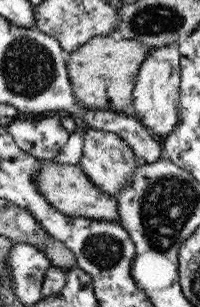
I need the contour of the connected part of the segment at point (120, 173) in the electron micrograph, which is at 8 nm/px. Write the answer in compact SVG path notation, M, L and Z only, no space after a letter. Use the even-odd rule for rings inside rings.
M86 127L81 133L82 150L78 166L88 177L88 180L98 187L98 191L108 193L110 197L116 198L118 191L130 181L130 171L136 165L136 156L132 154L132 148L120 136L103 130Z

